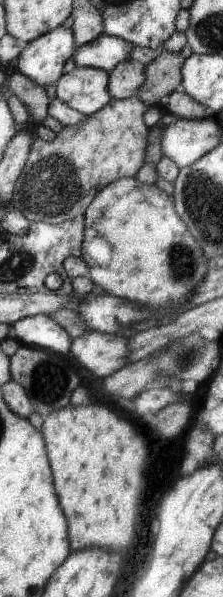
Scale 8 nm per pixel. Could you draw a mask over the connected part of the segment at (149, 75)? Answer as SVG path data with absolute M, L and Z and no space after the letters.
M162 52L144 66L144 84L135 96L146 106L160 106L166 97L179 89L182 81L180 68L185 60L179 52Z

